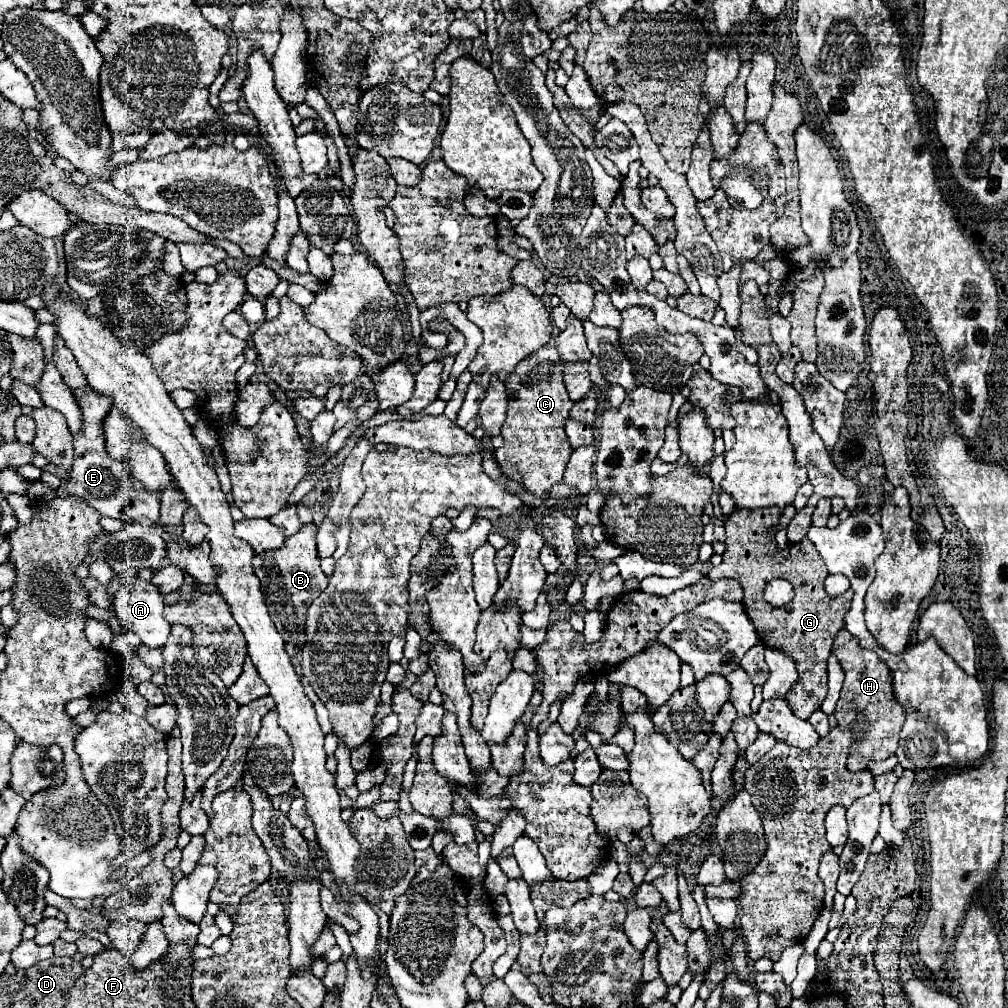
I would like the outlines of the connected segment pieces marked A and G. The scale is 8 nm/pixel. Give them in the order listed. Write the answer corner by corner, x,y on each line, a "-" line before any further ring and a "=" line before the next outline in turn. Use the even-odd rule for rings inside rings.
136,578
133,584
128,584
126,581
119,588
117,596
113,598
113,608
115,608
115,614
117,614
123,630
139,636
141,644
145,644
147,648
161,648
165,644
171,626
167,624
167,620
163,616
163,610
165,610
163,594
151,582
145,582
139,578
=
777,508
755,512
735,510
725,522
727,550
723,554
723,562
721,566
711,568
707,576
711,580
735,578
741,582
745,592
743,604
757,628
761,644
779,652
787,652
787,656
791,656
795,660
795,666
799,668
799,684
795,684
795,688
787,692
787,702
795,716
807,720
811,712
821,708
821,702
827,696
827,658
831,654
831,646
839,628
843,628
843,616
851,606
853,594
851,590
847,590
843,596
831,600
823,586
823,580
829,572
811,540
803,538
797,544
789,542
785,548
779,548
775,538
769,536
771,530
777,528
777,522
-
771,578
787,578
792,584
795,597
789,604
773,608
769,602
765,602
763,588

